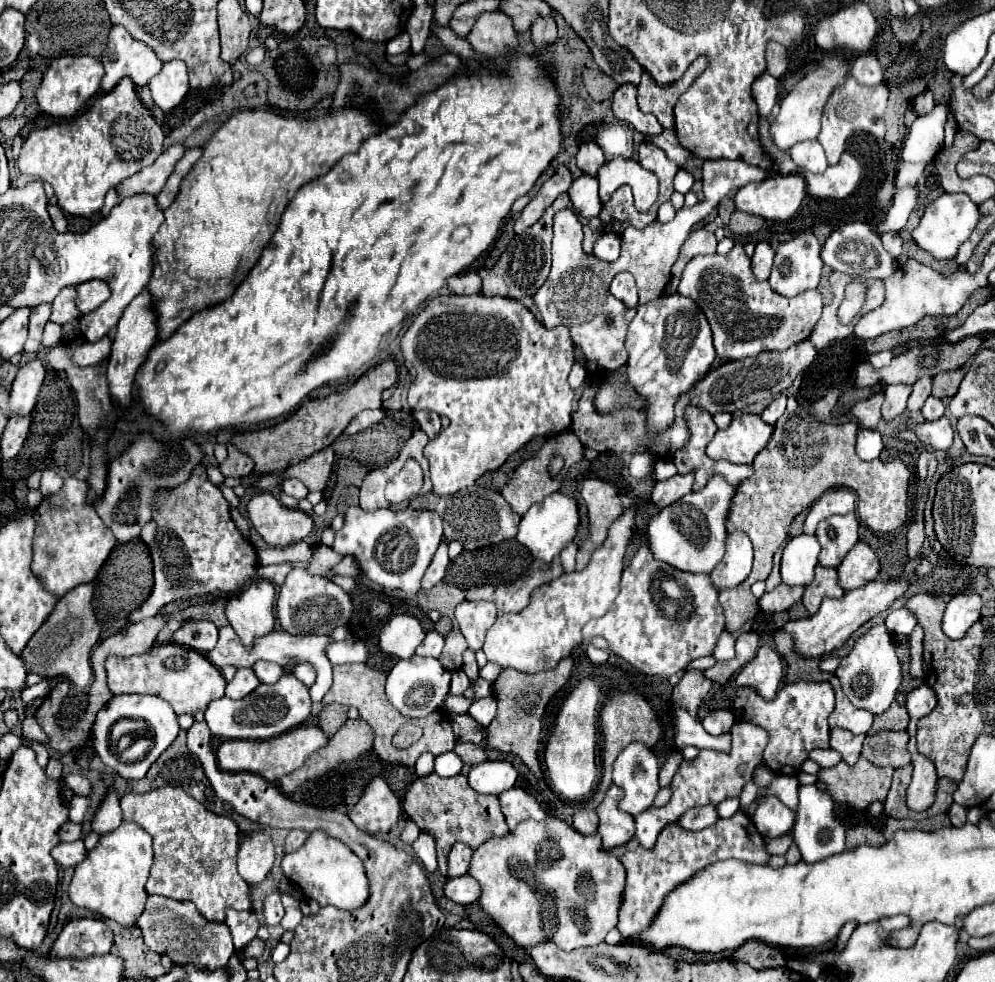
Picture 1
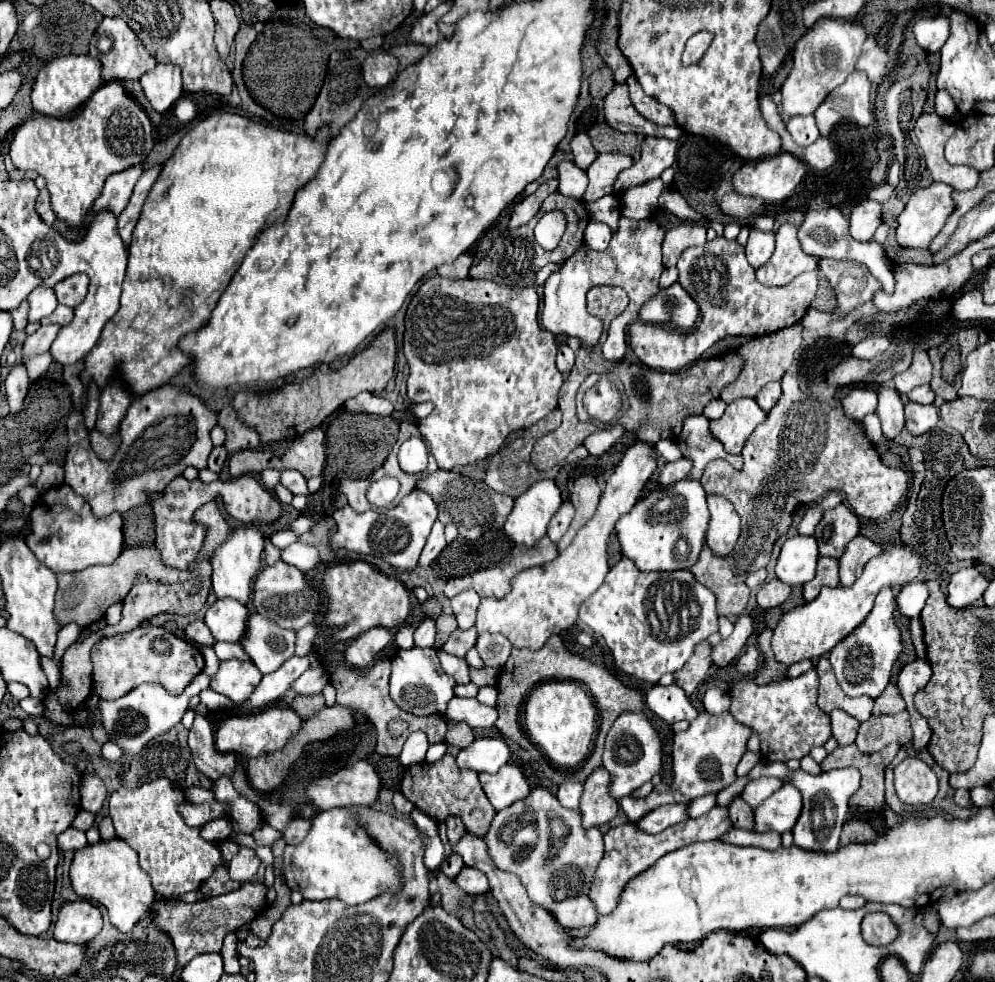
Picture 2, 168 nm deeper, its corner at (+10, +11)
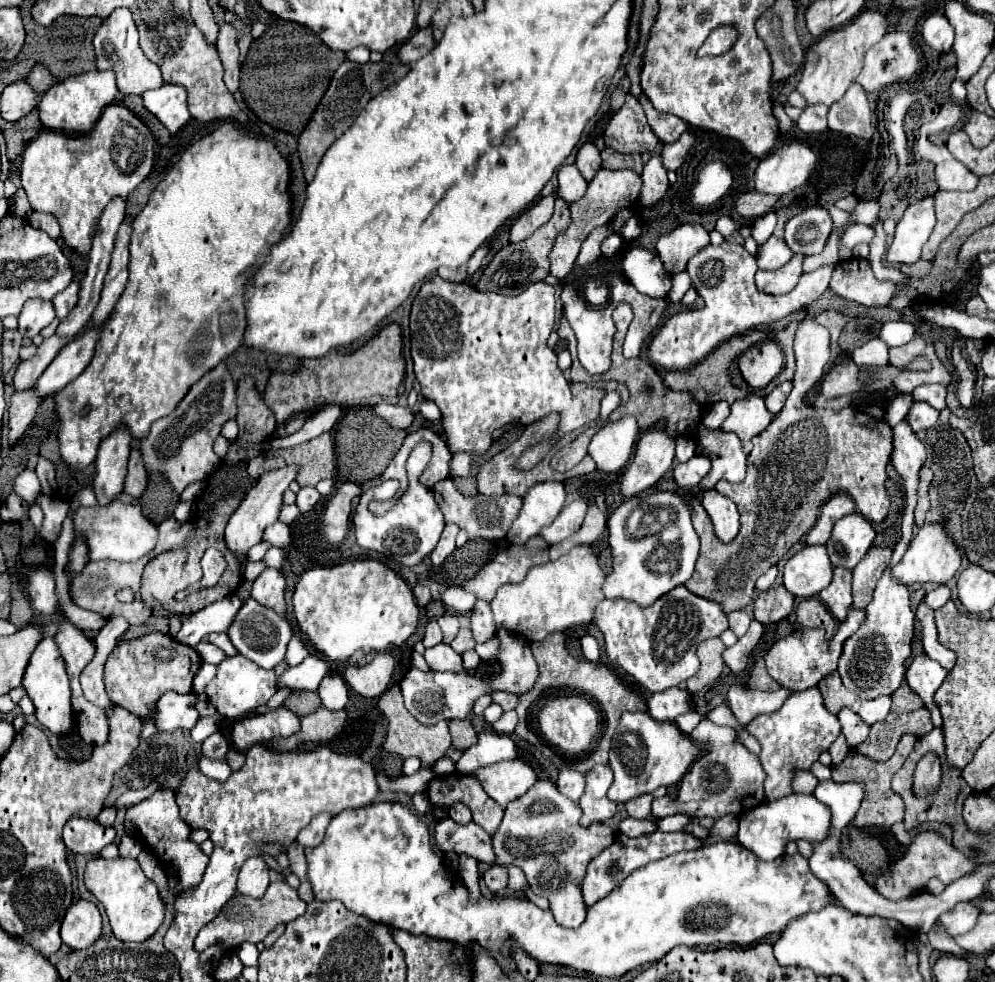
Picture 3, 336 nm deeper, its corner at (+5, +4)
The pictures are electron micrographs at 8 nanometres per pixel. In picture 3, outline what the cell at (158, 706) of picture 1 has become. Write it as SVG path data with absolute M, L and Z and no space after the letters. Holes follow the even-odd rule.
M166 692L160 696L158 704L154 704L150 716L144 718L144 722L154 722L156 732L172 732L172 730L190 730L196 720L198 712L194 708L196 704L196 694L176 694L176 692Z

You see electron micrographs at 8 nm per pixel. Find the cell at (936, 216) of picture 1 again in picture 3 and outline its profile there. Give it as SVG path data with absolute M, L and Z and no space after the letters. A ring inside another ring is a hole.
M928 196L906 208L896 226L894 240L886 252L890 264L914 264L922 256L922 248L936 224L934 198Z

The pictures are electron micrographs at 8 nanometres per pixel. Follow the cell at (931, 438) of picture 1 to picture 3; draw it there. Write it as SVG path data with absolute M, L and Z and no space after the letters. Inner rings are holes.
M914 402L908 412L908 422L914 432L932 428L936 424L936 420L938 420L938 410L928 406L926 402Z

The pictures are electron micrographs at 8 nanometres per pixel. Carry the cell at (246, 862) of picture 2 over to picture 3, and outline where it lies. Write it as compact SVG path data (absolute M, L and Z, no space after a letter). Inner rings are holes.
M260 856L246 860L238 874L238 892L252 898L260 898L266 892L268 884L268 864Z

